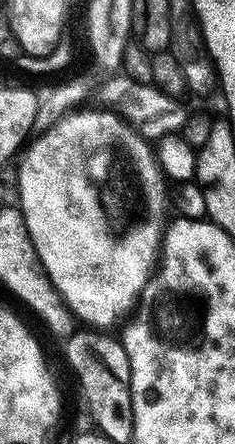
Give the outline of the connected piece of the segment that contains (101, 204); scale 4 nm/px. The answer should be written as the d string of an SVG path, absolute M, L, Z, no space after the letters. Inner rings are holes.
M103 108L88 109L84 113L70 111L46 133L37 134L36 140L25 146L21 154L22 162L18 165L18 202L17 208L22 214L28 235L34 244L34 256L38 258L38 264L46 272L54 289L62 296L62 300L70 306L75 318L82 320L90 327L110 327L117 317L127 313L135 306L142 294L142 288L152 276L156 260L160 255L160 242L167 224L166 217L166 189L162 186L163 174L158 168L158 159L154 155L151 142L146 142L141 137L139 130L134 125L127 123L117 112L105 111Z

